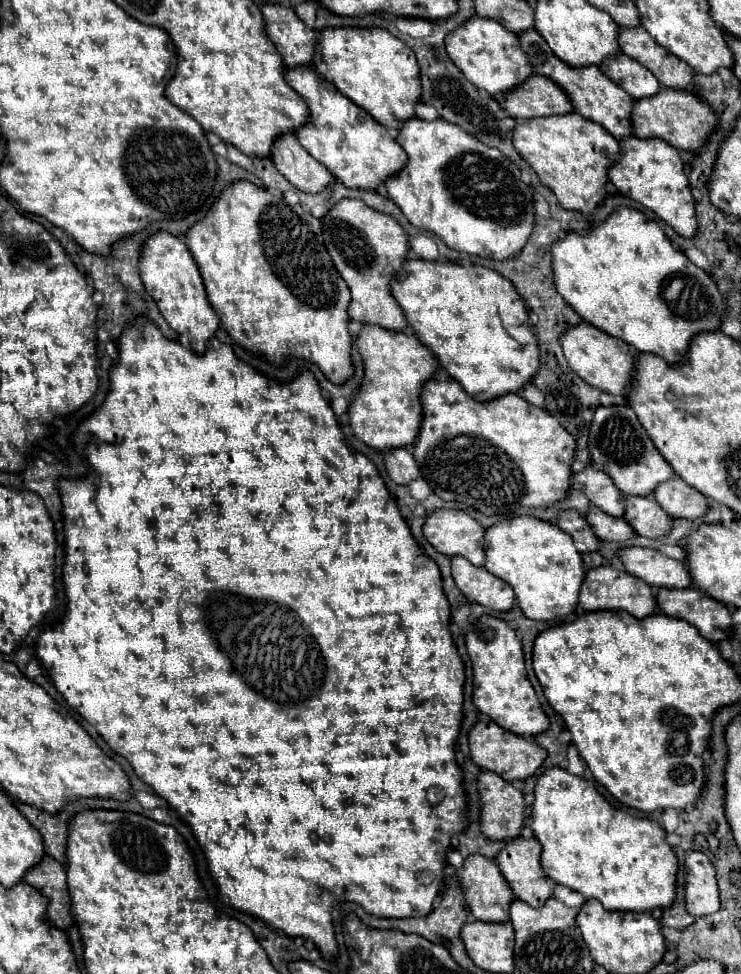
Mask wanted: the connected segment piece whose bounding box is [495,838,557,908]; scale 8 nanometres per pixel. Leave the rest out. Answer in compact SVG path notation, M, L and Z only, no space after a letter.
M513 838L495 858L515 896L535 908L543 906L555 892L555 882L541 868L541 844L531 838Z

